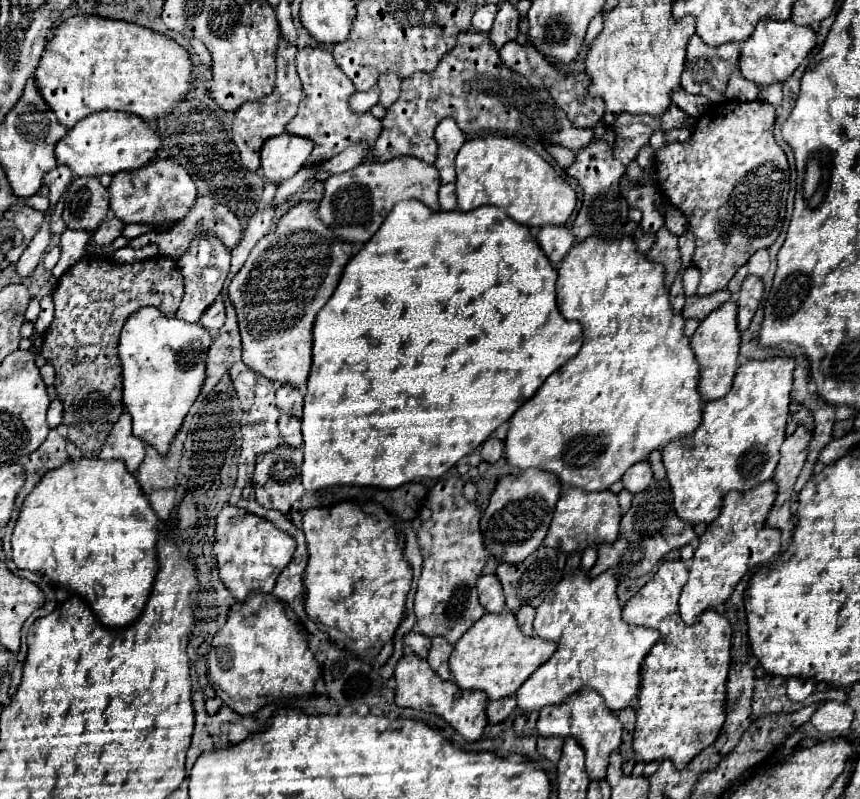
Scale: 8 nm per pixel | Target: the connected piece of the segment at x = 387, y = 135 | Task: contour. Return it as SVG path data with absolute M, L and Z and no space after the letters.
M475 30L457 36L455 48L443 56L435 72L415 72L415 76L401 82L401 94L383 118L383 132L375 142L373 160L387 162L399 156L413 156L425 164L433 164L437 158L437 146L433 138L421 138L421 124L433 128L447 116L457 120L459 128L469 136L475 132L519 134L523 138L535 138L537 142L555 142L569 150L585 148L593 140L591 128L575 128L547 90L533 88L525 76L511 72L499 60L489 36Z

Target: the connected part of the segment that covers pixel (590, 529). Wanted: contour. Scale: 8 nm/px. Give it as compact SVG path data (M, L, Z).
M567 488L561 492L561 498L557 502L557 508L543 544L549 548L559 548L561 552L567 552L567 554L571 554L573 550L583 552L587 546L599 546L601 542L611 544L619 534L619 520L621 520L621 510L617 504L617 496L611 490L583 492L577 488L571 488L571 490Z

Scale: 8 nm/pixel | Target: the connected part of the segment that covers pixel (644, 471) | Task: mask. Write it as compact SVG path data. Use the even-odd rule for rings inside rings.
M641 460L639 464L633 464L625 474L623 474L623 486L631 492L631 494L637 494L641 490L645 490L649 486L653 478L653 472L651 472L651 466L647 460Z

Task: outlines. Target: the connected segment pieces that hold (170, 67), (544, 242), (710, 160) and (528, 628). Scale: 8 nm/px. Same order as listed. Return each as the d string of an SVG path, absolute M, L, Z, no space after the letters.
M77 14L61 22L49 38L35 82L57 120L71 128L81 118L107 108L137 114L143 120L159 118L185 98L191 72L191 58L175 40L137 24Z
M547 224L539 230L537 234L537 242L539 246L543 248L545 256L551 260L551 264L559 264L565 254L571 250L573 246L573 232L567 228L567 226L553 226L553 224Z
M727 100L725 104L713 104L701 120L695 122L689 140L665 144L655 152L655 184L671 206L685 214L689 230L697 238L691 260L691 266L701 272L697 296L723 290L735 272L747 264L751 254L761 248L769 248L781 234L789 192L789 164L785 152L773 138L773 124L775 108L771 104L763 100Z
M523 606L515 616L517 616L517 622L519 622L521 630L523 630L527 636L531 636L531 634L533 634L533 618L535 618L535 610L533 610L531 606Z

